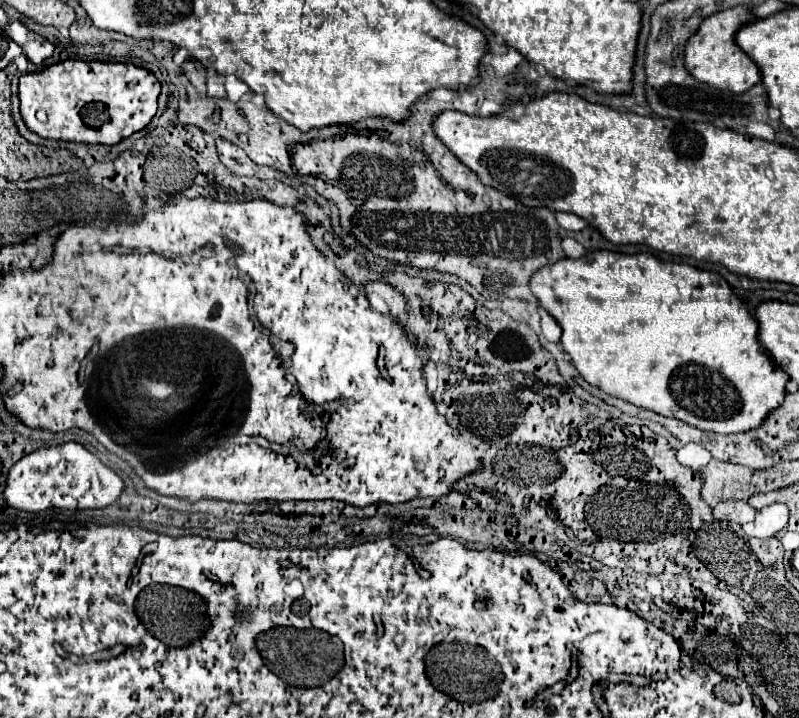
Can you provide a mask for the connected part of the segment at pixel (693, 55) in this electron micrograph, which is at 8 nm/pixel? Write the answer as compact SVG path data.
M748 6L728 8L728 10L716 12L710 18L706 18L702 22L700 30L686 44L688 72L700 82L706 82L714 88L728 90L734 94L746 92L752 86L756 86L760 82L760 70L758 70L756 62L752 62L752 58L748 54L744 54L744 50L740 50L740 46L736 46L736 40L734 40L736 30L740 30L740 26L748 24L752 18L754 18L754 12Z

